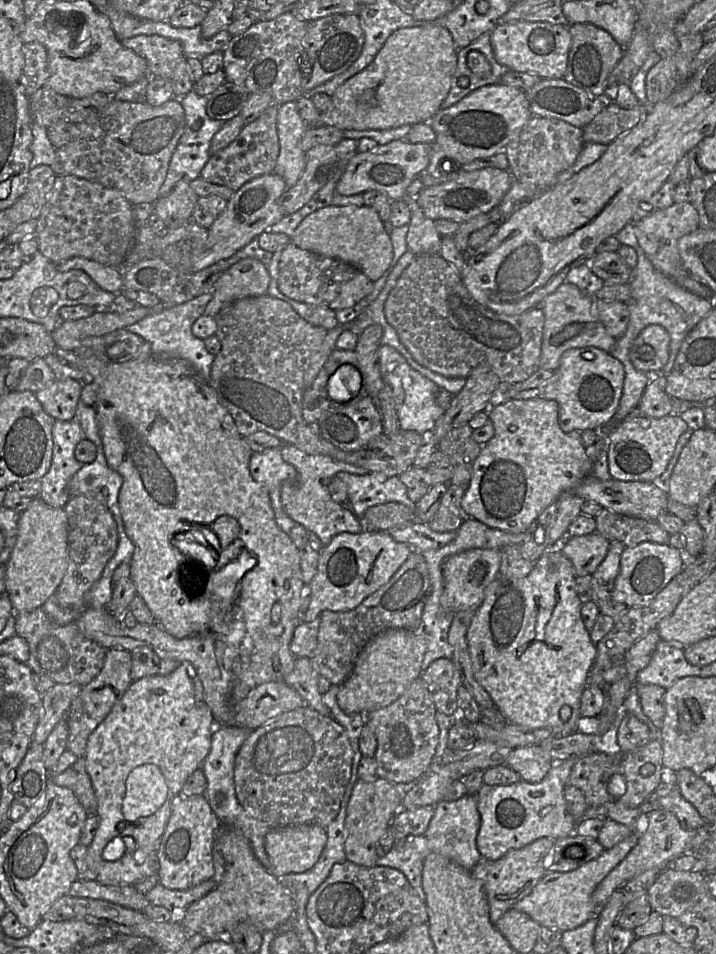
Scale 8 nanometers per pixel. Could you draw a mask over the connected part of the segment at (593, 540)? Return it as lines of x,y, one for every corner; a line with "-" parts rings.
596,531
567,537
558,548
571,561
578,577
592,575
607,555
609,541

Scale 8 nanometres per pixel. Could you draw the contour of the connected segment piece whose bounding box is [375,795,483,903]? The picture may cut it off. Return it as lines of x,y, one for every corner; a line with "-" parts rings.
465,795
456,801
441,801
434,807
434,813
426,831
418,836
407,836
404,841
396,841
393,848
377,859
375,866
390,867
404,874
419,899
425,903
422,889
423,862
427,855
437,853
470,871
482,861
476,840
481,818
477,809
477,795

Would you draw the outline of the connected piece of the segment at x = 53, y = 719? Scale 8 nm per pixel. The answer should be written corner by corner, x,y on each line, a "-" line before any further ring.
77,683
60,684
54,686
42,695
41,717
36,726
32,740
44,744
54,727
67,718
71,704
80,694
83,686

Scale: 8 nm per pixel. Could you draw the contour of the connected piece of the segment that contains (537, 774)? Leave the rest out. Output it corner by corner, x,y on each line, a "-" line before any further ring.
540,745
512,749
506,765
518,773
521,780
539,783
553,766
553,760

